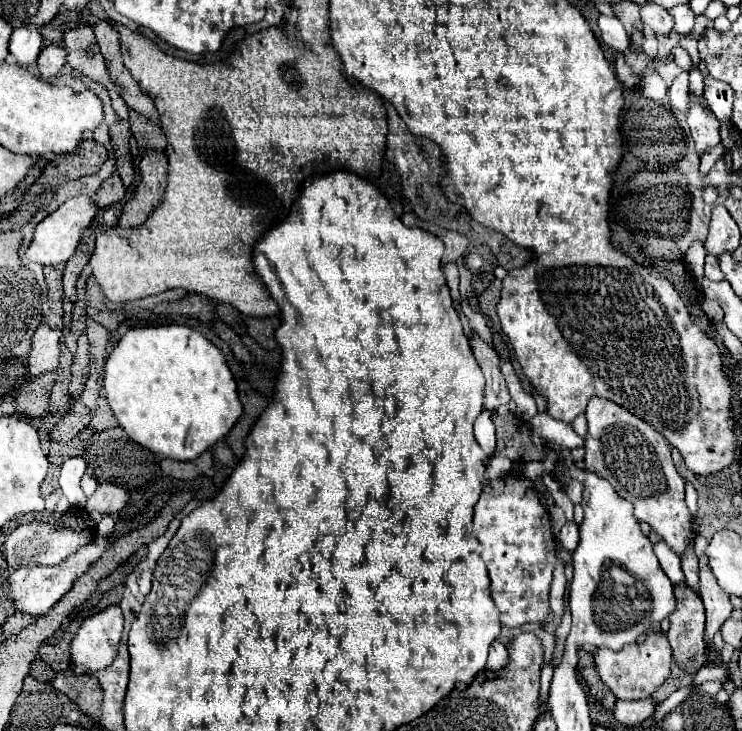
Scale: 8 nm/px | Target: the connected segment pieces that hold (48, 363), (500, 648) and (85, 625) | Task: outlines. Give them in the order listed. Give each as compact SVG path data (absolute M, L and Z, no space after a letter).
M40 325L32 337L32 351L28 357L28 373L42 375L58 369L58 355L60 355L60 331L50 329L48 325Z
M494 641L494 643L490 645L490 655L488 655L486 669L492 669L492 671L502 669L502 667L506 665L506 661L508 661L508 651L506 651L506 647L504 647L500 641Z
M110 605L104 611L84 619L70 647L70 667L76 673L106 669L118 653L122 631L124 615L120 605Z

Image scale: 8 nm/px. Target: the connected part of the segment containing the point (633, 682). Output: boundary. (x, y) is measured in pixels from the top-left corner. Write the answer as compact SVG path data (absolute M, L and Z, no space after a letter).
M648 633L644 643L626 645L622 651L610 651L606 647L598 649L598 653L594 653L594 663L602 681L618 699L638 701L650 697L668 679L672 665L672 649L666 635Z

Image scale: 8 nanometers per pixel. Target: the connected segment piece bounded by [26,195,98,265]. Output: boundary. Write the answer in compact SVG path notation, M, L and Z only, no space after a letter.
M78 195L78 197L72 197L66 203L62 203L54 213L46 215L36 225L32 243L26 249L26 259L34 261L34 263L40 263L40 265L60 265L60 263L66 263L70 259L70 255L74 255L74 251L78 247L80 231L90 225L90 221L96 215L96 211L98 211L98 207L86 195Z

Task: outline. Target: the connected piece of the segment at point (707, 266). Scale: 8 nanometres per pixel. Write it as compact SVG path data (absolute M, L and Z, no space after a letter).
M706 255L706 263L704 263L704 275L712 281L720 281L724 279L720 267L718 267L718 259L714 255Z

